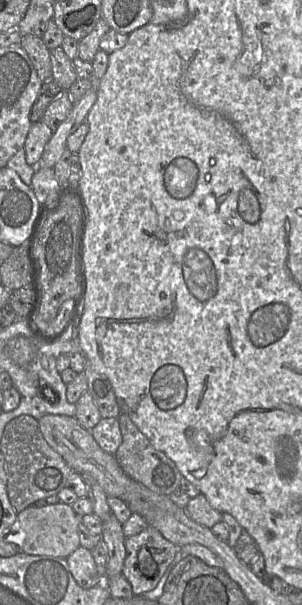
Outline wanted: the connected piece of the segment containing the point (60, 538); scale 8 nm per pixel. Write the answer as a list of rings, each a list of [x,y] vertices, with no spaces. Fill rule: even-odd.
[[[58,502],[45,506],[29,506],[17,514],[17,524],[24,531],[21,551],[26,554],[66,558],[80,546],[79,516],[69,504]]]

